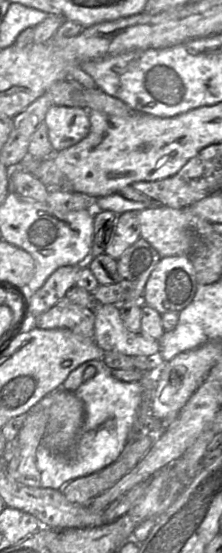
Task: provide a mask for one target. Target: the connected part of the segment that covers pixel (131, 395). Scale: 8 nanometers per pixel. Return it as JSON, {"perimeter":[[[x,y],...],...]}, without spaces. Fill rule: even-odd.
{"perimeter":[[[102,359],[89,360],[79,365],[62,383],[62,388],[74,392],[83,402],[84,419],[81,429],[73,447],[65,454],[54,453],[42,444],[36,450],[36,466],[40,473],[40,487],[59,490],[67,482],[99,471],[117,460],[126,444],[133,439],[135,421],[139,417],[139,407],[143,401],[144,393],[144,388],[139,382],[123,382],[114,378],[112,369]],[[88,366],[94,366],[96,373],[92,378],[83,381],[82,375]]]}

